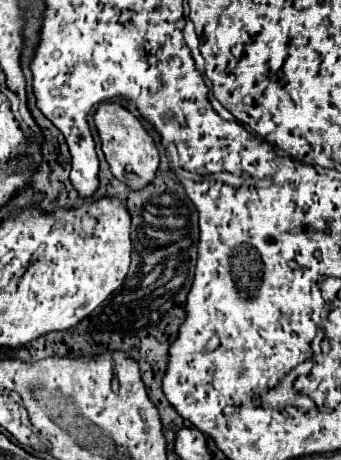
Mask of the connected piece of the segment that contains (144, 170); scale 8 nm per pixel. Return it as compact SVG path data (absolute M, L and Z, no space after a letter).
M101 103L95 113L95 127L99 131L101 147L113 177L123 181L131 191L147 187L155 179L155 171L159 167L159 153L153 139L147 135L135 115L117 103Z

